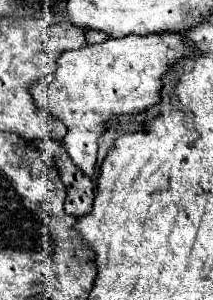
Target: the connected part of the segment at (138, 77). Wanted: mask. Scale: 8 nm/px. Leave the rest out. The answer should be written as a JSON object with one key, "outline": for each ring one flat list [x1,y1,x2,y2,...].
{"outline":[[126,35,124,39,108,39,96,45,60,55,58,69,52,79,42,79,30,87,36,107,44,107,68,125,64,149,74,165,92,179,96,167,98,137,104,123,114,115,136,115,160,101,162,77,172,63,194,55,194,47,182,35]]}

